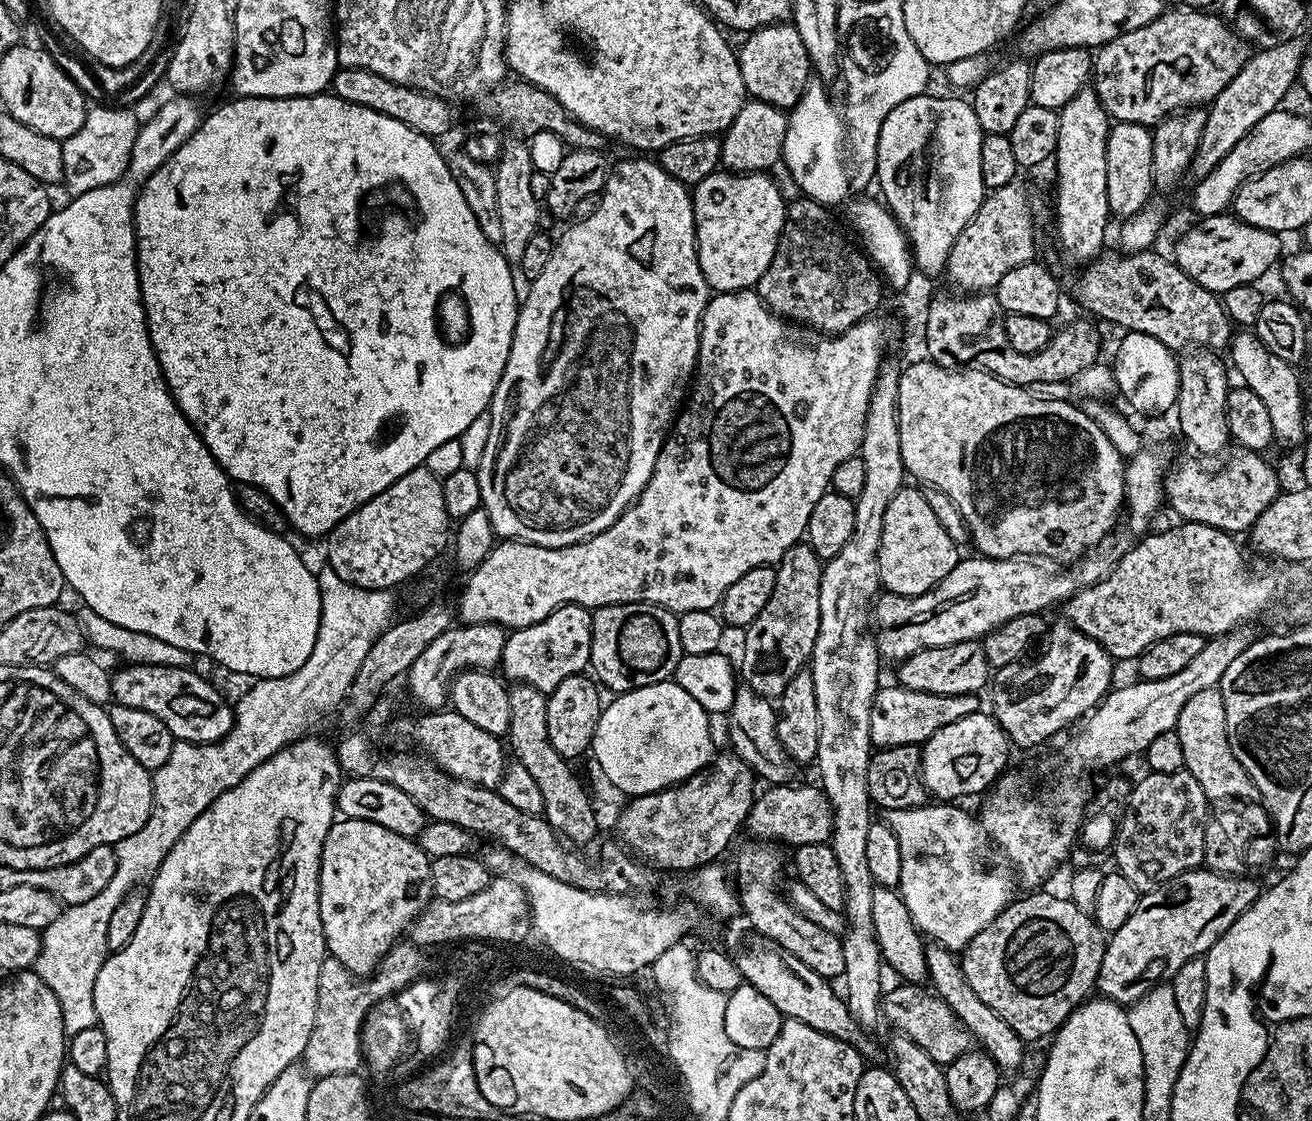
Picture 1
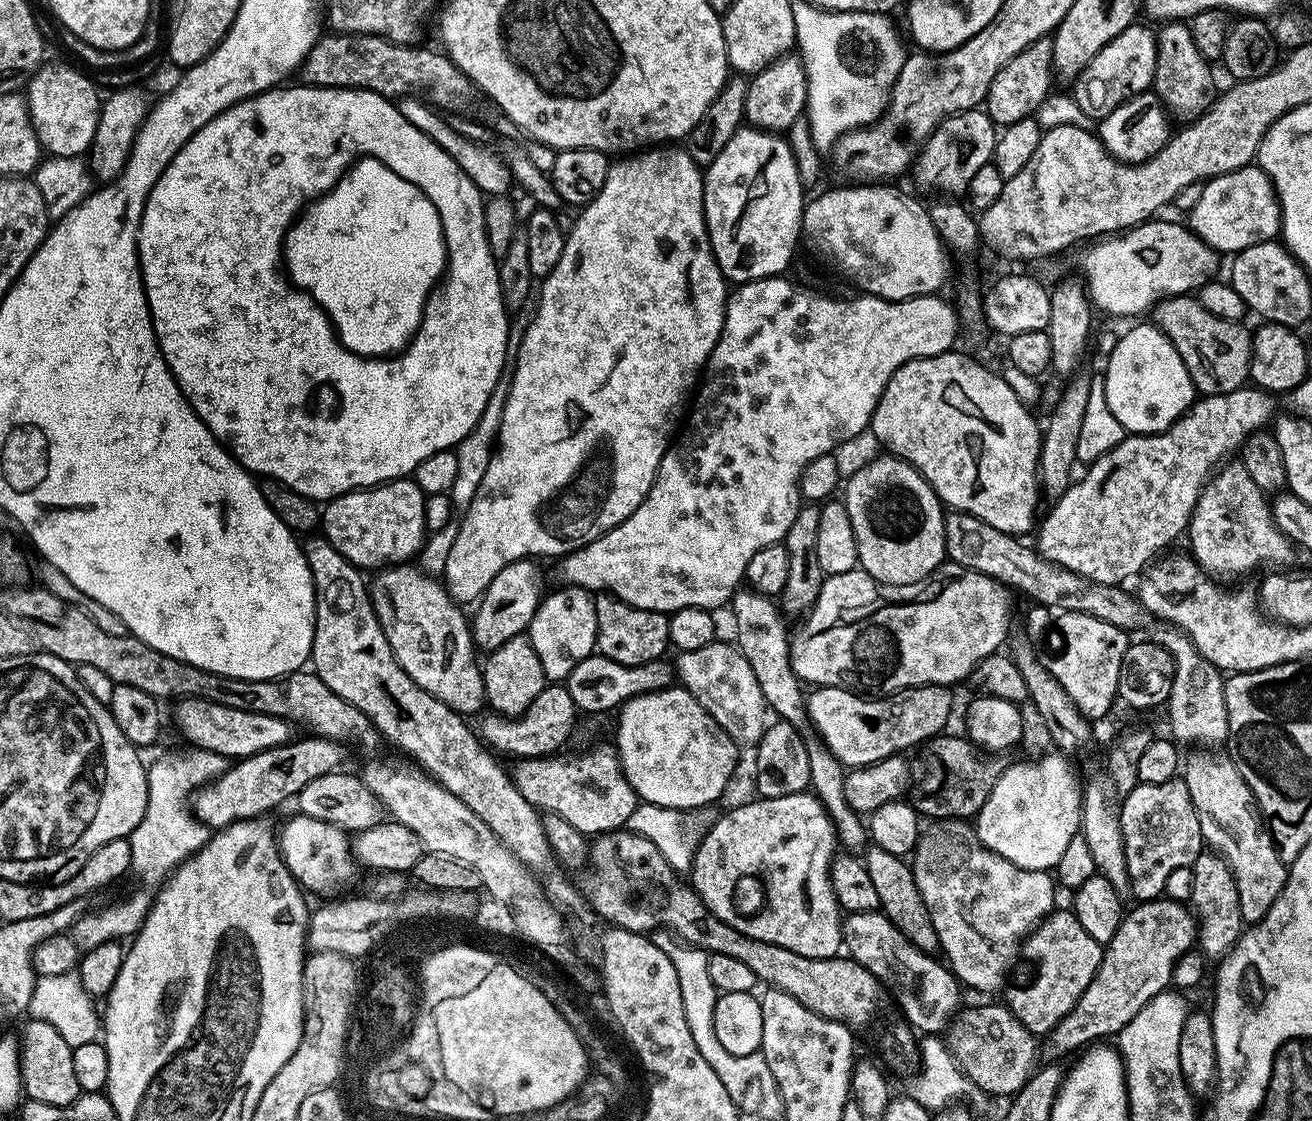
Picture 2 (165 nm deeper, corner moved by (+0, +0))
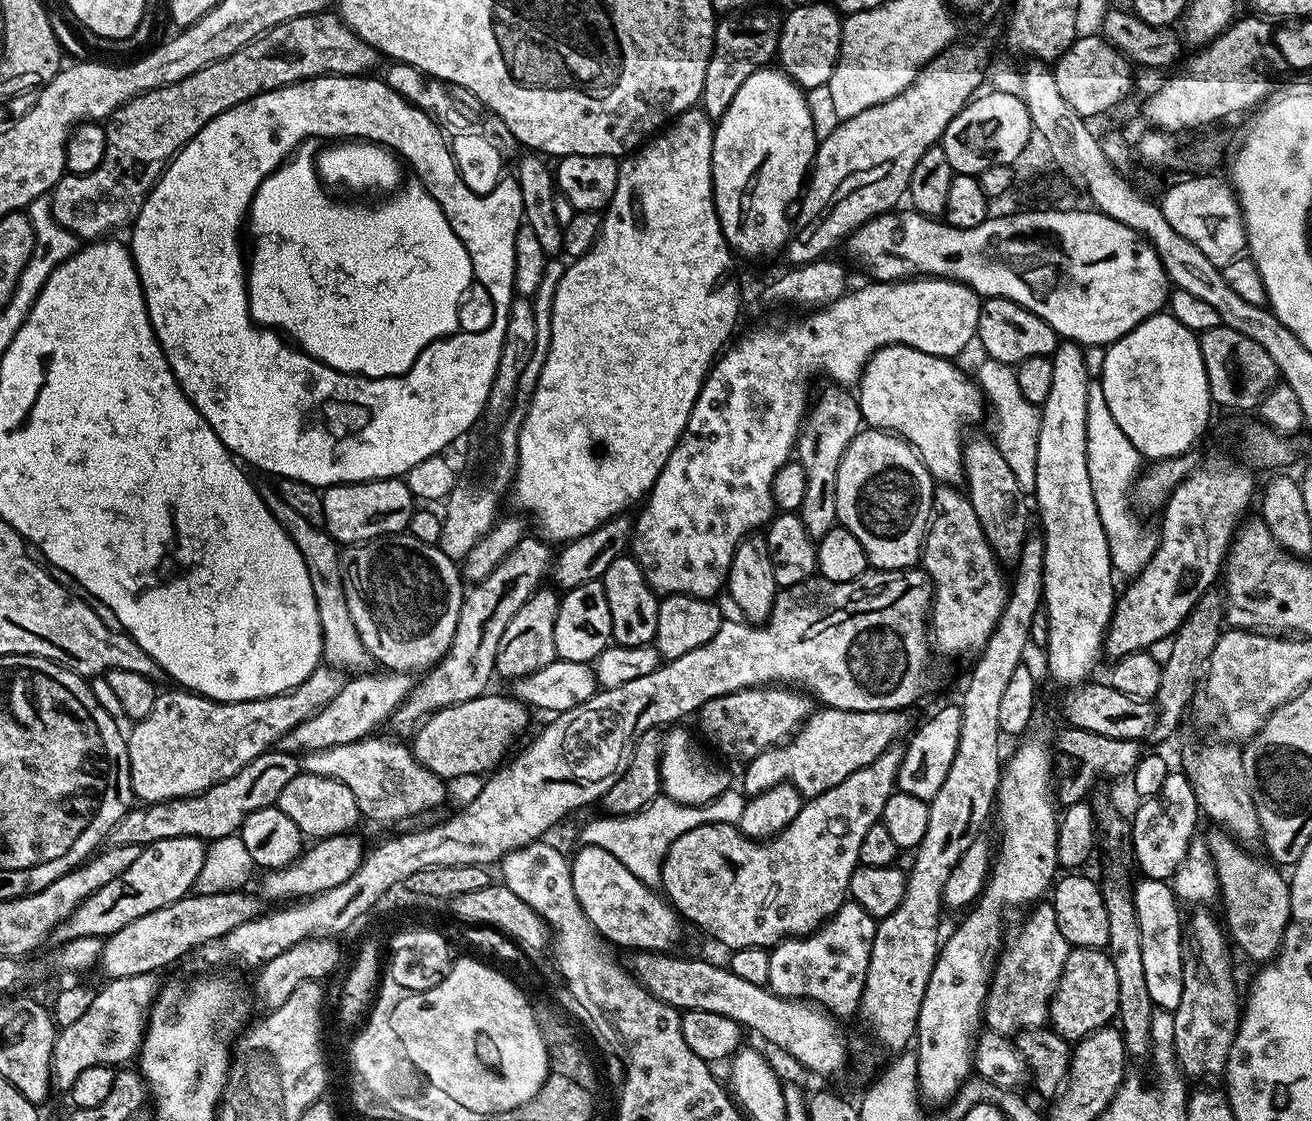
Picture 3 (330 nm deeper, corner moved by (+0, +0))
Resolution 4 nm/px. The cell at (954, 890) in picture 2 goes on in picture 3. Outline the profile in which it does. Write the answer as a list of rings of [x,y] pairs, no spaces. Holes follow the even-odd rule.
[[[1040,902],[1032,910],[1028,921],[1017,930],[1016,937],[1013,940],[1011,937],[1003,945],[996,966],[992,969],[982,1020],[996,1033],[1015,1034],[1023,1028],[1045,1027],[1048,1003],[1056,993],[1056,984],[1070,951],[1066,938],[1062,938],[1062,930],[1058,930],[1054,906],[1050,902]]]

